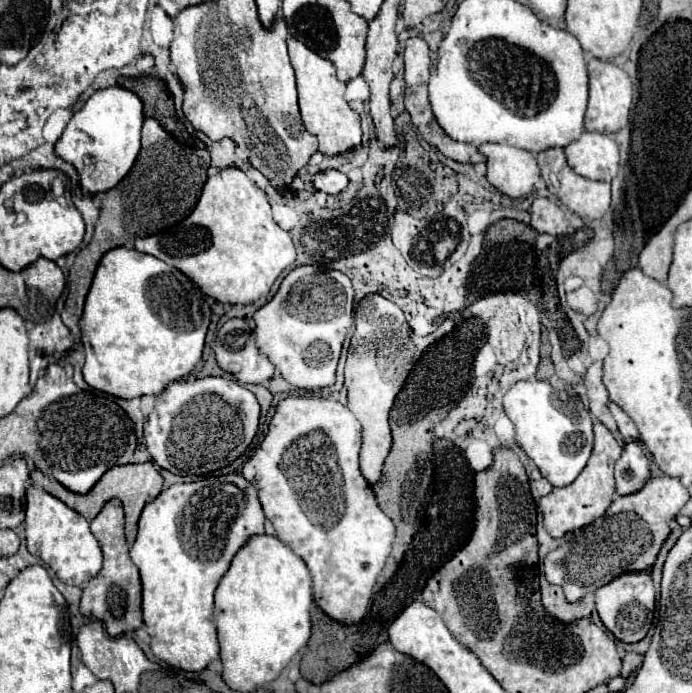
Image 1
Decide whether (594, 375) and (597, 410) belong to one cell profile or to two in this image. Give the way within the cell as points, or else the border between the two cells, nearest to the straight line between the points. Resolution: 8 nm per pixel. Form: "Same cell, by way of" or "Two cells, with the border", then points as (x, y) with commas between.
Same cell, by way of (594, 393)

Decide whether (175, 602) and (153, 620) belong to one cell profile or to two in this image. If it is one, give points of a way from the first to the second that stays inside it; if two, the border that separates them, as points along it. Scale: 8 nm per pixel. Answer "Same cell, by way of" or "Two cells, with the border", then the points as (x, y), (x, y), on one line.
Same cell, by way of (166, 609), (154, 615)

